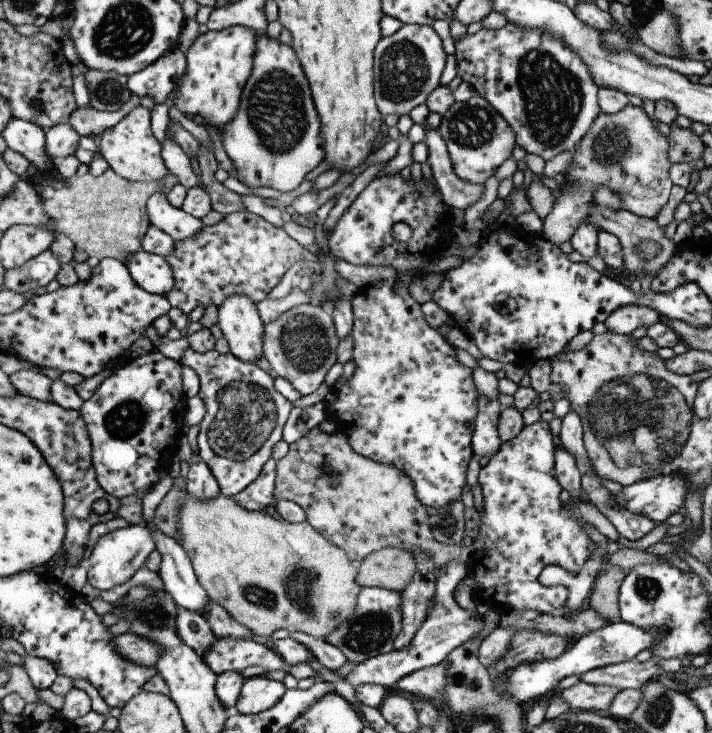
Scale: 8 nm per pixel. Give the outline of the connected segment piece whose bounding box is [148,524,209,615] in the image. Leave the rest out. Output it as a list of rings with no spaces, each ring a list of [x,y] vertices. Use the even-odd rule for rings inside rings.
[[[149,524],[148,528],[156,542],[156,550],[162,554],[162,564],[158,574],[164,583],[166,593],[178,606],[204,614],[204,608],[209,600],[208,594],[196,578],[186,550],[154,524]]]

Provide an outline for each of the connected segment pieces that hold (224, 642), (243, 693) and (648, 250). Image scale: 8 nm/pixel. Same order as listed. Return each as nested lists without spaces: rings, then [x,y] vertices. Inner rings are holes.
[[[219,638],[212,644],[212,648],[202,654],[204,664],[217,675],[228,671],[239,672],[248,666],[260,666],[266,670],[288,670],[283,656],[272,651],[264,642],[250,640],[236,640],[236,638]]]
[[[264,675],[247,678],[236,700],[236,710],[244,716],[260,714],[260,712],[264,712],[277,702],[280,702],[286,691],[287,689],[284,687],[284,683],[267,678]]]
[[[596,205],[590,208],[588,222],[594,226],[600,226],[600,231],[606,231],[618,238],[622,245],[624,266],[632,274],[642,272],[648,276],[658,272],[672,258],[678,246],[673,238],[665,236],[664,228],[658,225],[657,219],[636,216],[628,210],[614,210],[608,207]]]

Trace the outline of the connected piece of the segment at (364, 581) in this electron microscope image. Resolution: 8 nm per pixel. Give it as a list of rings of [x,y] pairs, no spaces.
[[[384,547],[358,564],[356,582],[362,587],[382,587],[401,592],[416,576],[416,560],[408,549]]]

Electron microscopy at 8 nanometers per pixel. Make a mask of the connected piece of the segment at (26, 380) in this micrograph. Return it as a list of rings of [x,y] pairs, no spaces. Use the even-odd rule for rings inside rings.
[[[20,369],[9,379],[19,394],[44,402],[52,400],[52,379],[38,370]]]

